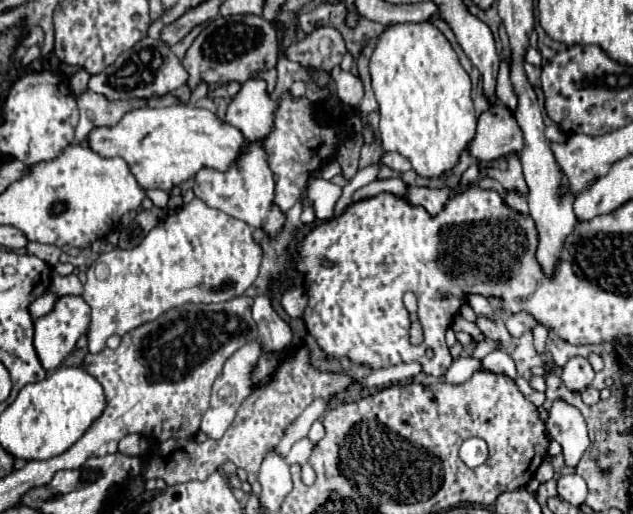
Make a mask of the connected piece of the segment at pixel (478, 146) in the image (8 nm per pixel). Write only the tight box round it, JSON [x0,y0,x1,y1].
[469,105,523,161]

